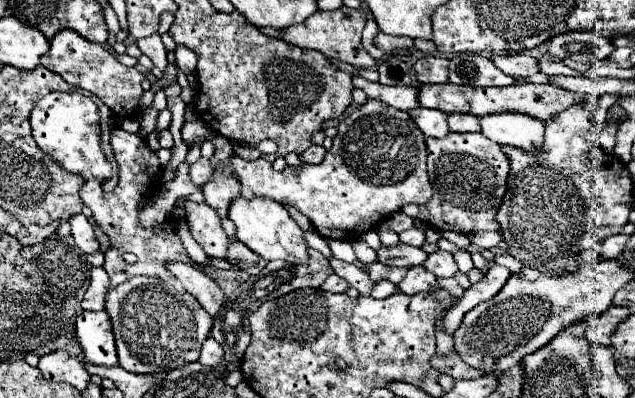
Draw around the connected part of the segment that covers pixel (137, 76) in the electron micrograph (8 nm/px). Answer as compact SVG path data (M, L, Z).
M59 31L59 35L55 35L55 39L51 41L49 53L43 55L41 65L59 73L67 83L97 95L119 121L127 117L139 117L137 101L143 95L141 81L145 79L145 75L135 67L125 67L123 63L119 63L103 45L89 43L73 31Z

